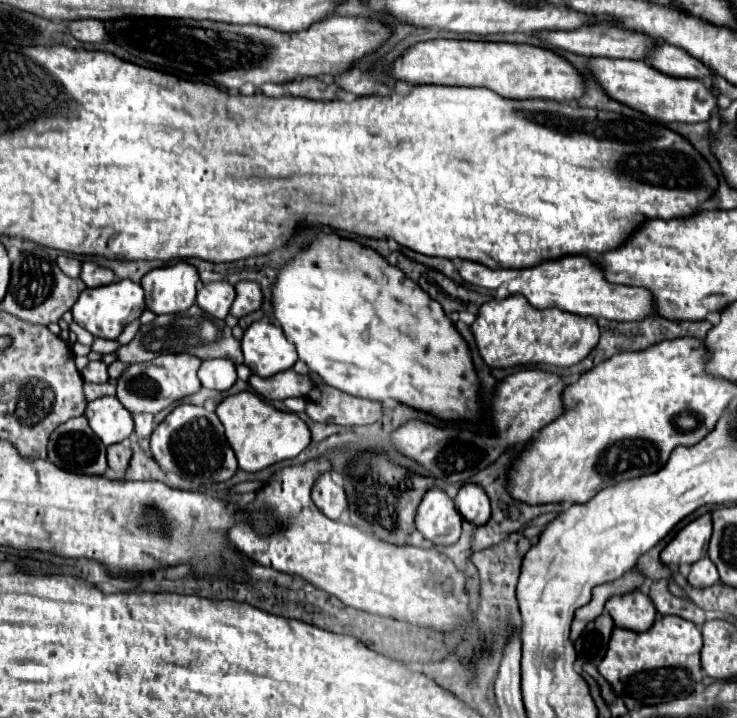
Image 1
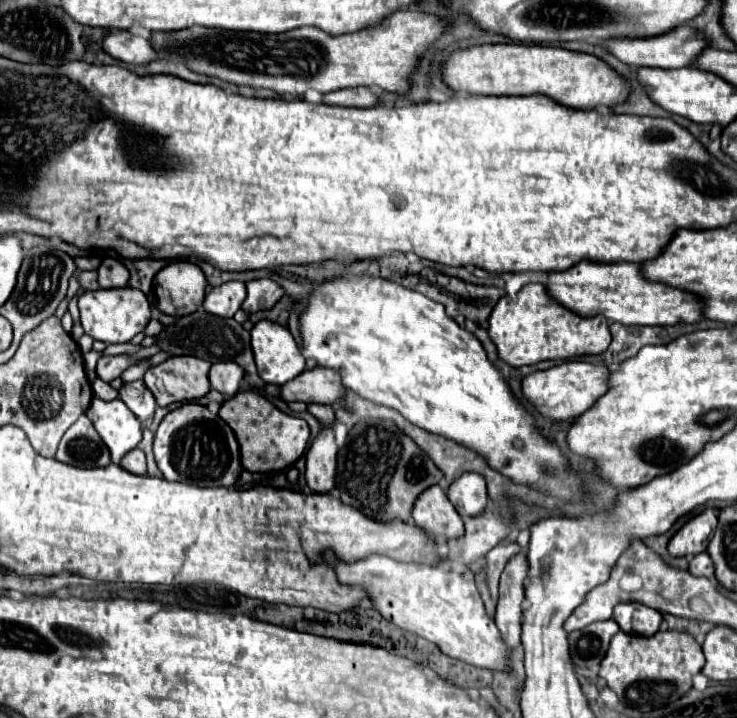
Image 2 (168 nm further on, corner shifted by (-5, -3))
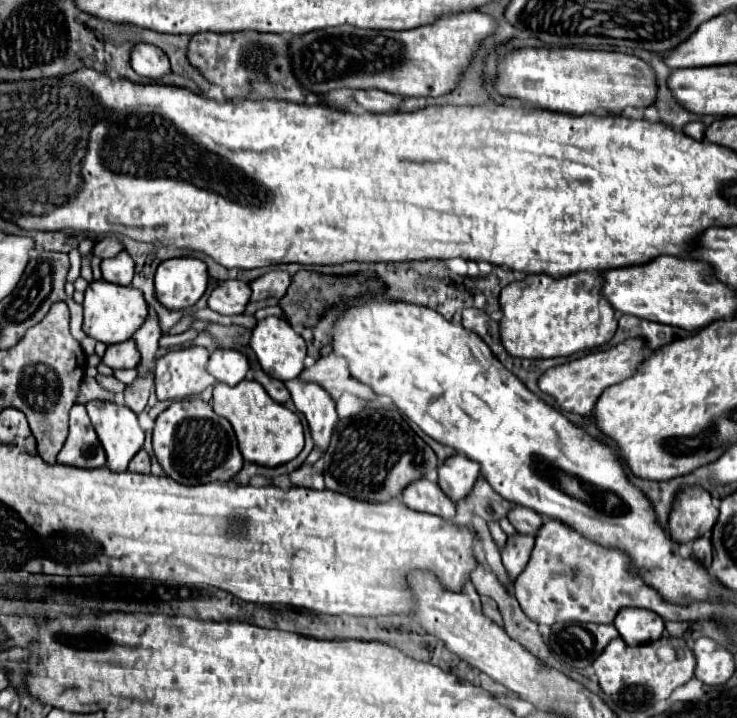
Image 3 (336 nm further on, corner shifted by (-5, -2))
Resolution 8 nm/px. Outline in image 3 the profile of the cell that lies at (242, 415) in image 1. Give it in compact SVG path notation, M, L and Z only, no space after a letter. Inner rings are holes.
M243 380L237 386L217 384L213 390L213 410L231 422L245 462L275 468L297 458L303 450L303 426L299 416L275 402L255 380Z

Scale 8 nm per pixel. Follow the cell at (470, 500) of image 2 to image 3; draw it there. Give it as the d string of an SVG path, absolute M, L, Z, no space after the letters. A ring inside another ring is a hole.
M461 454L447 458L443 466L439 466L439 486L453 502L463 500L473 490L477 476L479 476L477 462Z

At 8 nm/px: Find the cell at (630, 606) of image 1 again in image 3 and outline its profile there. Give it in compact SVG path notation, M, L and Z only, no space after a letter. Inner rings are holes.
M623 608L615 616L615 626L629 646L647 644L665 634L663 618L645 608Z

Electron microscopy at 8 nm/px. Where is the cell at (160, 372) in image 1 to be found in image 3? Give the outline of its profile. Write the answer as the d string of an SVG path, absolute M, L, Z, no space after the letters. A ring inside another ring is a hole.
M189 346L181 352L169 352L155 364L155 394L157 400L183 400L201 394L215 378L207 372L209 350Z

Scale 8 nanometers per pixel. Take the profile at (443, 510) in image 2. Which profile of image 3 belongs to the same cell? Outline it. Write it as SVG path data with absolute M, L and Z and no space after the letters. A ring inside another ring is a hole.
M421 478L421 480L413 482L413 486L405 488L403 504L409 506L411 510L435 514L445 520L455 518L455 504L443 494L443 490L439 488L437 482L431 482L427 478Z

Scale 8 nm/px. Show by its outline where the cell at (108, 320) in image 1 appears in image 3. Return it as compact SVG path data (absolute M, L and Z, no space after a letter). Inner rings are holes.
M105 280L91 282L85 290L85 318L83 318L83 332L99 342L117 344L129 340L147 320L147 302L141 294L141 290L133 286L119 286L119 284L109 284Z

